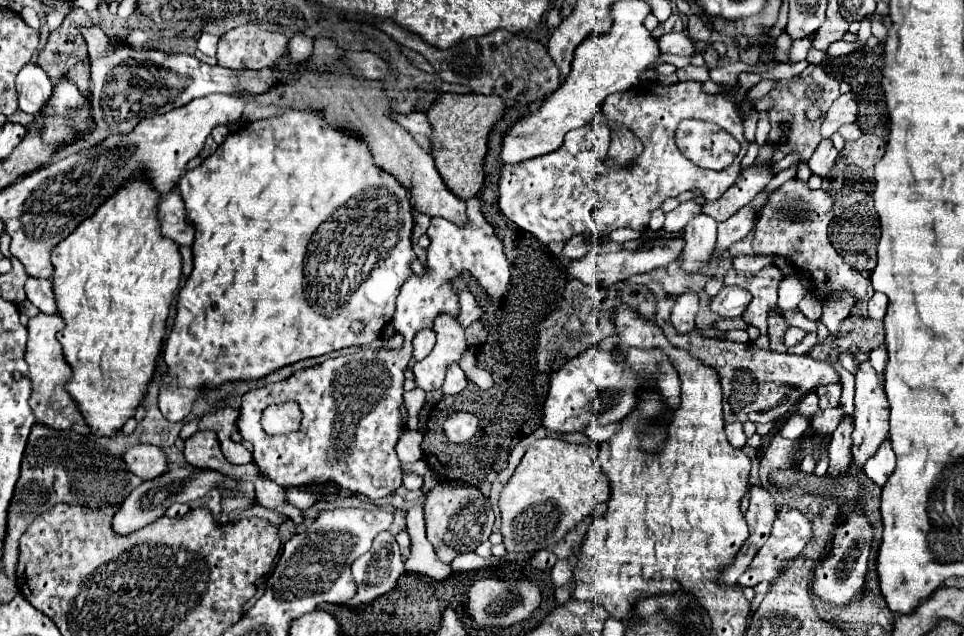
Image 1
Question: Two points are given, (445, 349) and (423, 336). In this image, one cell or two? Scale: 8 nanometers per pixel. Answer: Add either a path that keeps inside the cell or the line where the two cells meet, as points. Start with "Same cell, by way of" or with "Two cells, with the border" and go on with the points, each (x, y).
Two cells, with the border (417, 362), (423, 361), (434, 350), (437, 341), (437, 335), (436, 332), (433, 330)

